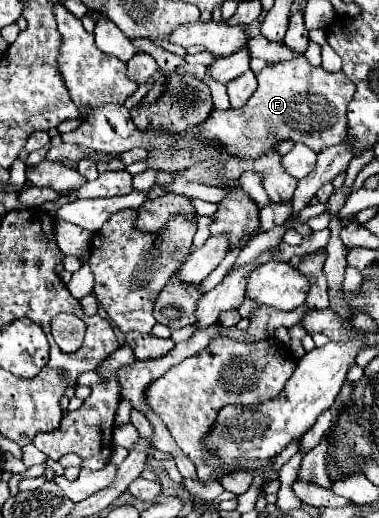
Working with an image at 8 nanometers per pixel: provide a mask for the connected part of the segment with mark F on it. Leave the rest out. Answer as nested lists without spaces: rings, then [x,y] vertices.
[[[300,57],[294,61],[284,61],[278,65],[264,67],[256,75],[256,79],[260,83],[258,83],[258,89],[254,91],[254,95],[248,99],[248,103],[240,109],[228,109],[228,111],[214,109],[212,115],[200,125],[198,133],[192,135],[196,143],[208,143],[230,157],[258,159],[266,151],[278,147],[286,139],[290,139],[292,143],[304,143],[314,153],[320,153],[322,149],[338,145],[348,137],[346,107],[354,95],[354,83],[350,83],[350,79],[346,79],[346,75],[342,75],[342,71],[326,73],[322,67],[310,67],[308,61],[304,57]]]

